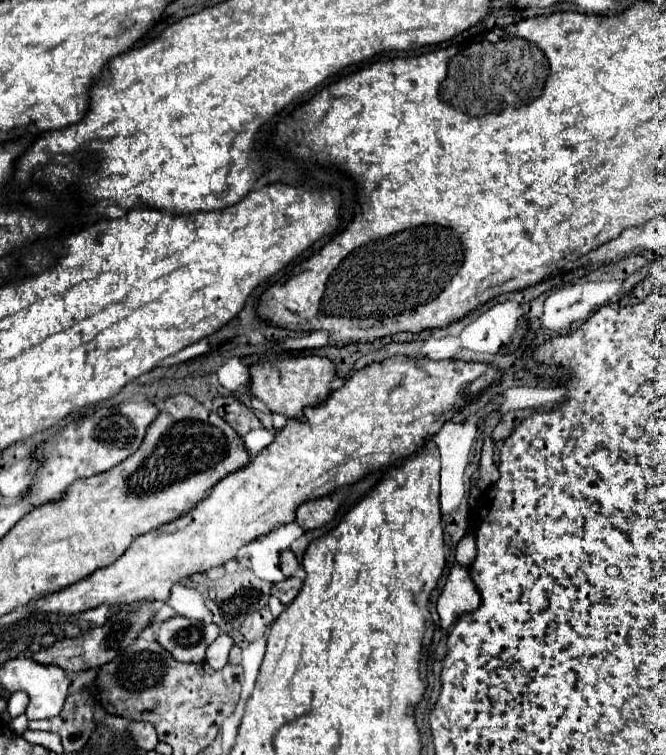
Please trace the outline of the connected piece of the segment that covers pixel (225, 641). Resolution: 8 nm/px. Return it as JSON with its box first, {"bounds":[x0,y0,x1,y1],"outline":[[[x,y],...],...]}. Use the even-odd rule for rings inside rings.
{"bounds":[205,634,235,668],"outline":[[[219,634],[217,640],[207,648],[207,658],[205,662],[211,666],[211,668],[223,668],[223,664],[227,662],[229,658],[229,650],[233,648],[235,640],[229,636],[229,634]]]}

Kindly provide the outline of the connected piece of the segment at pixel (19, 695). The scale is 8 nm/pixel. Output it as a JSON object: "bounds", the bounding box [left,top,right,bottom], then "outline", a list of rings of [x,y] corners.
{"bounds":[9,692,29,718],"outline":[[[15,692],[15,694],[11,694],[9,696],[9,714],[11,714],[11,718],[17,718],[19,714],[23,714],[25,712],[25,704],[29,702],[29,698],[25,696],[25,692]]]}

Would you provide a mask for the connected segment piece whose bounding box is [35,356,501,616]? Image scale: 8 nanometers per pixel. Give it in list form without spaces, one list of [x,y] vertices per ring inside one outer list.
[[[393,356],[385,362],[365,366],[347,378],[345,386],[333,390],[321,404],[303,408],[305,420],[289,418],[283,430],[275,434],[275,440],[263,448],[259,454],[251,456],[249,464],[227,474],[219,480],[197,506],[189,512],[181,514],[169,524],[163,524],[157,530],[151,530],[139,538],[125,550],[125,554],[111,566],[99,568],[91,576],[67,586],[65,590],[53,592],[37,602],[35,614],[55,612],[59,616],[73,616],[77,612],[91,610],[99,604],[131,604],[141,600],[165,600],[169,596],[169,588],[191,574],[205,572],[237,556],[237,550],[257,536],[271,532],[281,524],[289,524],[295,520],[295,510],[299,504],[307,500],[321,498],[331,490],[353,484],[361,480],[365,474],[379,470],[383,466],[391,466],[397,460],[417,452],[423,442],[437,434],[441,426],[455,416],[455,412],[463,406],[469,396],[483,392],[489,384],[499,380],[499,370],[481,364],[481,362],[463,362],[463,360],[425,360],[417,356]]]

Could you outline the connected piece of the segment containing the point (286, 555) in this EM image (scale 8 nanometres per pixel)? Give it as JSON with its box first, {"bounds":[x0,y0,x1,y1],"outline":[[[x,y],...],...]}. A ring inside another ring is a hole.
{"bounds":[281,550,299,576],"outline":[[[291,550],[281,552],[281,570],[283,570],[283,574],[285,576],[293,576],[297,568],[299,568],[299,562],[297,562],[295,554]]]}

